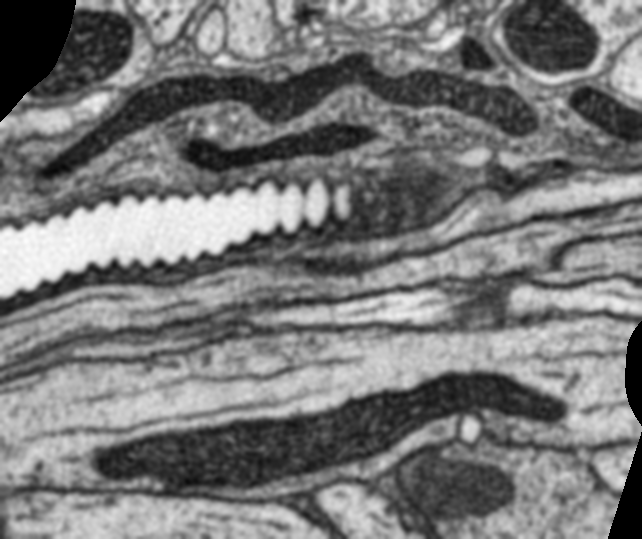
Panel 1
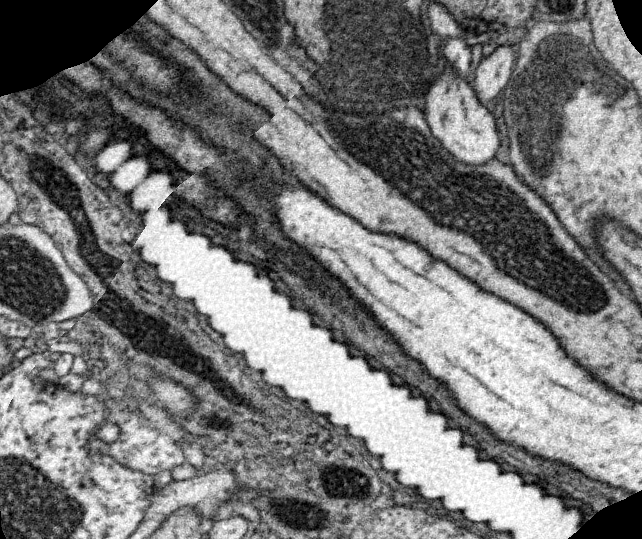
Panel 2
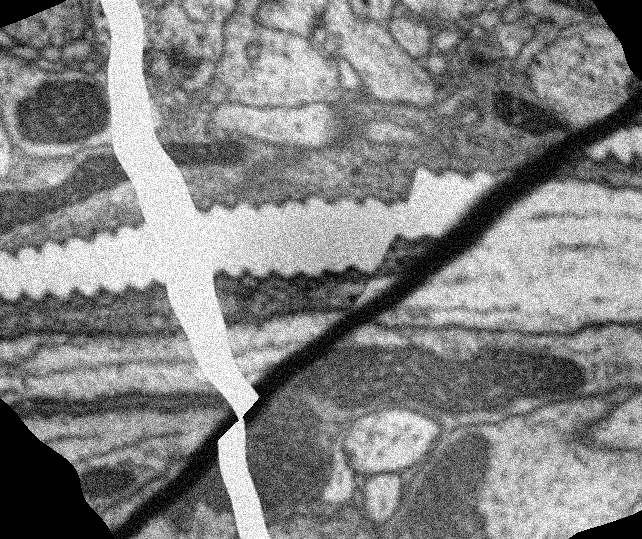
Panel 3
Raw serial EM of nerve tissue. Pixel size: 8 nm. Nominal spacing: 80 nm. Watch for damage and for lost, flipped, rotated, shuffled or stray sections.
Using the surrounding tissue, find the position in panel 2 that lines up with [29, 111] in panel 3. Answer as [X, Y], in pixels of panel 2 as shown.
[1, 267]

